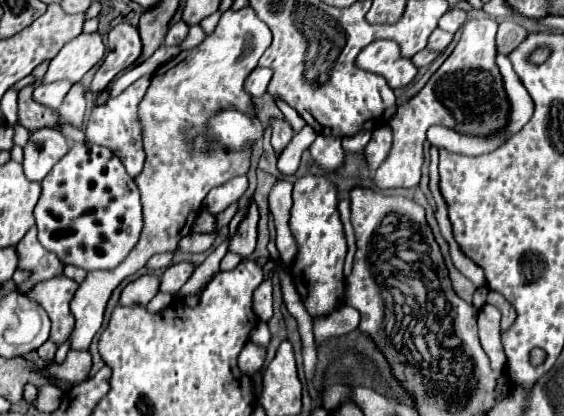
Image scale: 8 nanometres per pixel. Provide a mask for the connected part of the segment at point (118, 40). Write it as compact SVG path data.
M121 23L117 27L113 27L109 31L107 57L105 57L103 65L99 67L99 71L95 73L89 89L93 93L103 91L119 71L123 71L125 67L129 67L137 61L137 57L141 55L141 47L143 45L139 39L139 31L133 25Z

